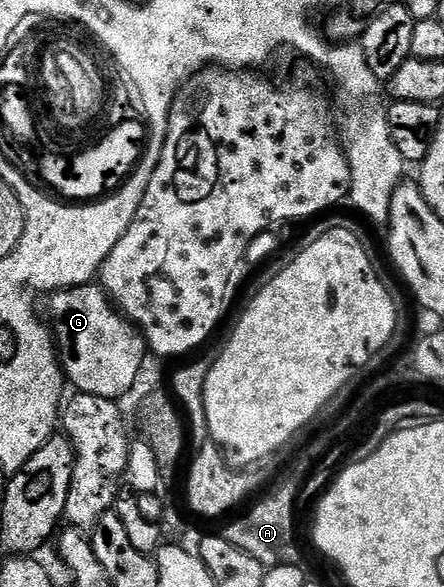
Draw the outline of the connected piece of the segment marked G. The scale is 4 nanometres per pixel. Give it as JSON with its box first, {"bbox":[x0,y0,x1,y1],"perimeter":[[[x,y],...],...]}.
{"bbox":[47,284,147,400],"perimeter":[[[90,284],[87,286],[72,286],[66,290],[54,290],[52,294],[48,295],[47,302],[49,302],[49,318],[47,314],[47,322],[51,327],[51,333],[53,335],[54,343],[57,347],[57,361],[61,364],[61,372],[65,376],[66,383],[69,383],[78,393],[95,395],[103,397],[109,400],[118,400],[127,390],[131,388],[135,381],[135,376],[139,376],[143,373],[143,367],[141,366],[145,362],[145,354],[147,355],[147,343],[145,335],[125,317],[124,314],[120,313],[116,306],[113,304],[113,299],[101,289],[100,285]]]}

